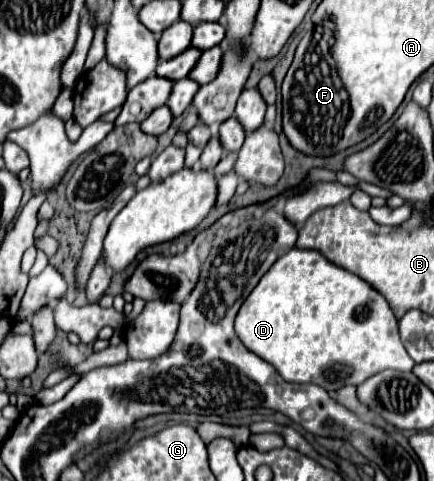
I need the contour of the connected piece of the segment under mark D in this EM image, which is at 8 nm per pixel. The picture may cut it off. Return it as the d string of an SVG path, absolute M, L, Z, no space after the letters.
M293 248L265 272L235 318L235 334L243 346L269 362L283 380L297 384L311 382L327 392L343 388L345 384L359 386L367 378L389 368L407 372L415 366L399 340L397 318L387 300L359 276L331 264L315 250Z

